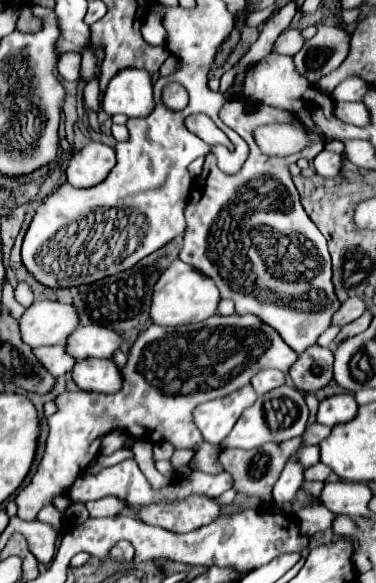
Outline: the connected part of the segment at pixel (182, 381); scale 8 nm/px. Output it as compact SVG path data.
M254 314L212 316L204 322L164 328L150 324L136 340L128 354L128 364L122 368L124 384L116 394L96 392L64 392L56 396L56 412L48 416L48 438L44 456L32 480L18 490L18 516L34 520L38 510L52 502L56 494L66 494L76 476L100 452L100 440L114 428L124 428L136 440L162 442L168 440L176 448L194 450L192 470L206 474L220 474L218 450L220 446L206 444L192 420L192 410L206 402L250 384L252 376L264 368L288 372L298 360L298 354L280 338L280 334L266 326Z

